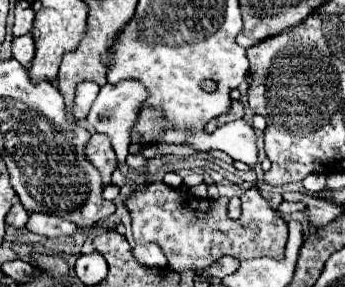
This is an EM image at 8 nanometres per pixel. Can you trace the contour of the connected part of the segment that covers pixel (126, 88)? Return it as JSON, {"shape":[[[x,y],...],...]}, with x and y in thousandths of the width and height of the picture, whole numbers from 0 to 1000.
{"shape":[[[345,282],[339,296],[304,289],[252,401],[252,422],[275,443],[281,463],[304,463],[322,484],[328,512],[345,512],[345,568],[362,568],[362,547],[374,540],[374,505],[380,505],[380,456],[397,429],[397,408],[414,380],[420,345],[432,338],[426,310],[414,303],[409,282]]]}

